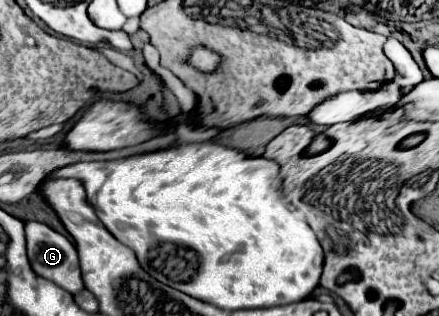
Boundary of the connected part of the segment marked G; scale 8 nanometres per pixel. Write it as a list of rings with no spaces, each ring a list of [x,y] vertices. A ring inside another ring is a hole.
[[[27,221],[25,235],[27,235],[27,255],[29,255],[33,271],[45,279],[55,281],[59,287],[67,289],[73,295],[79,293],[83,289],[83,281],[81,281],[77,249],[73,247],[73,243],[69,243],[65,235],[53,231],[49,225],[39,223],[39,221]]]

